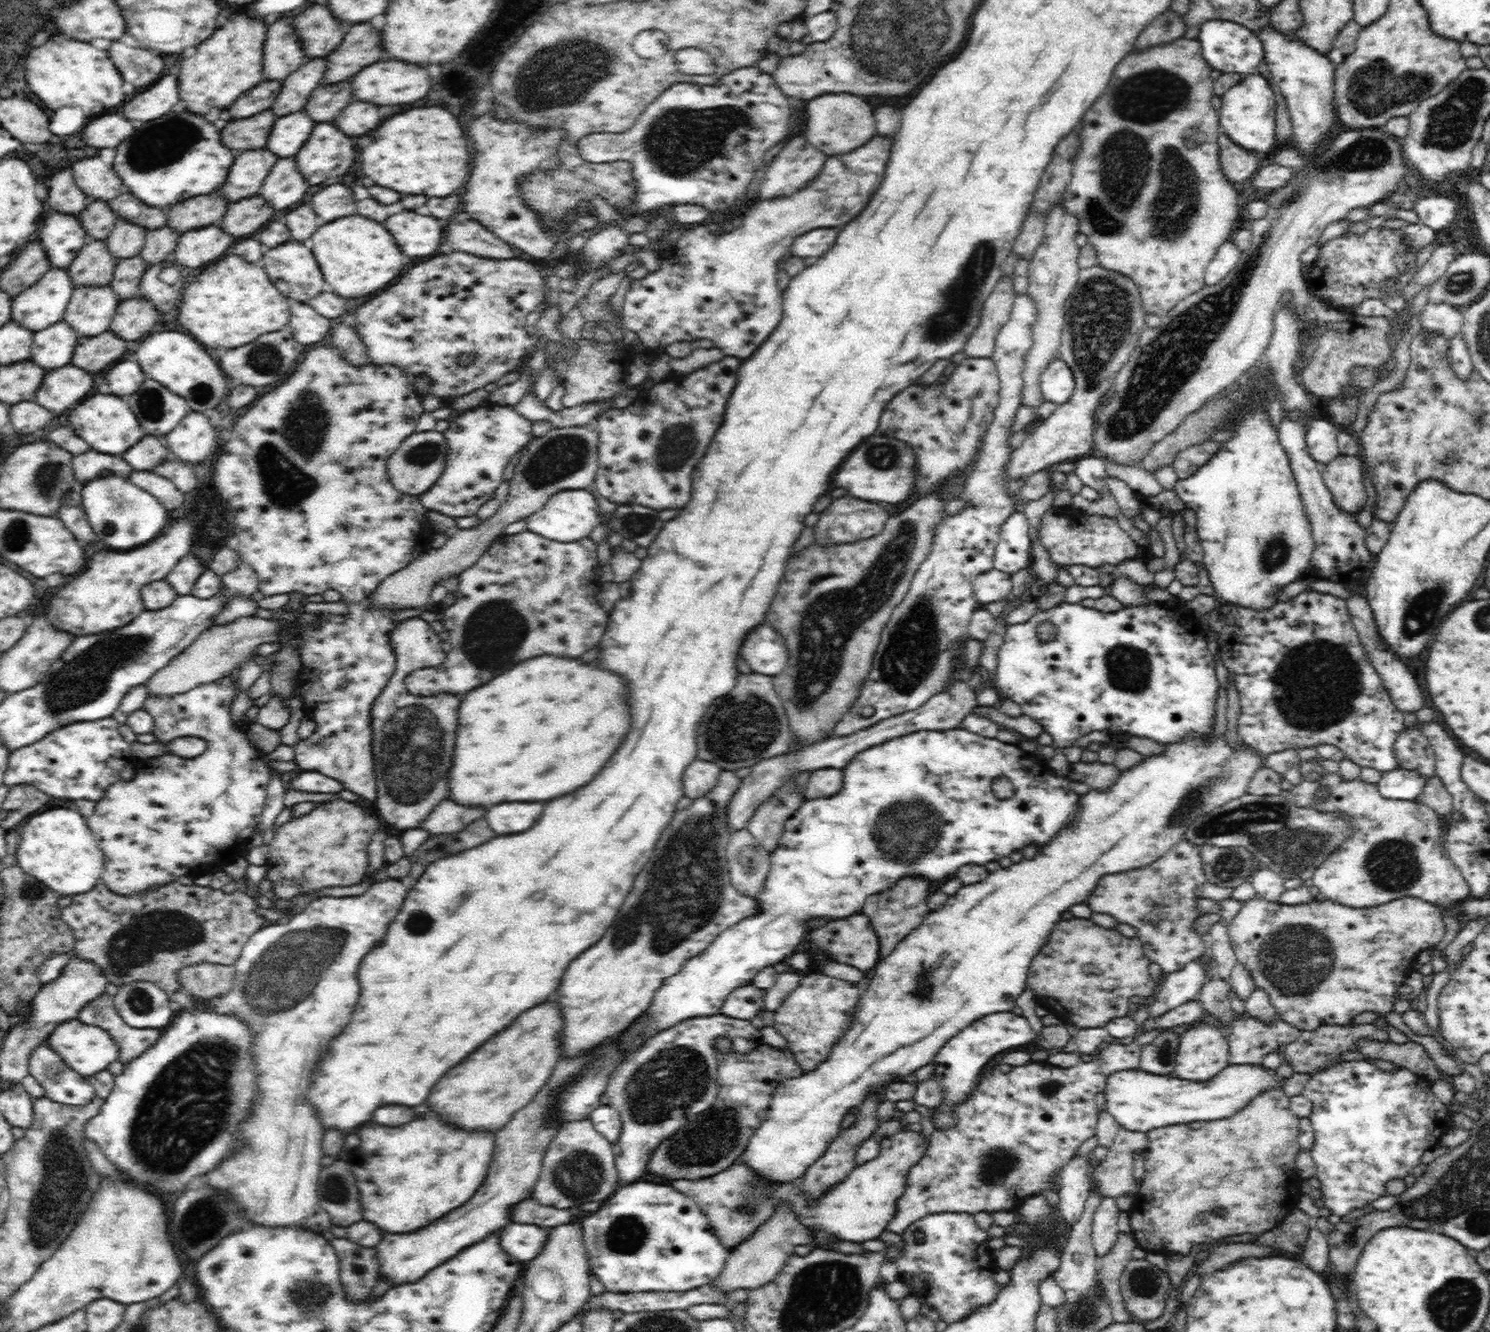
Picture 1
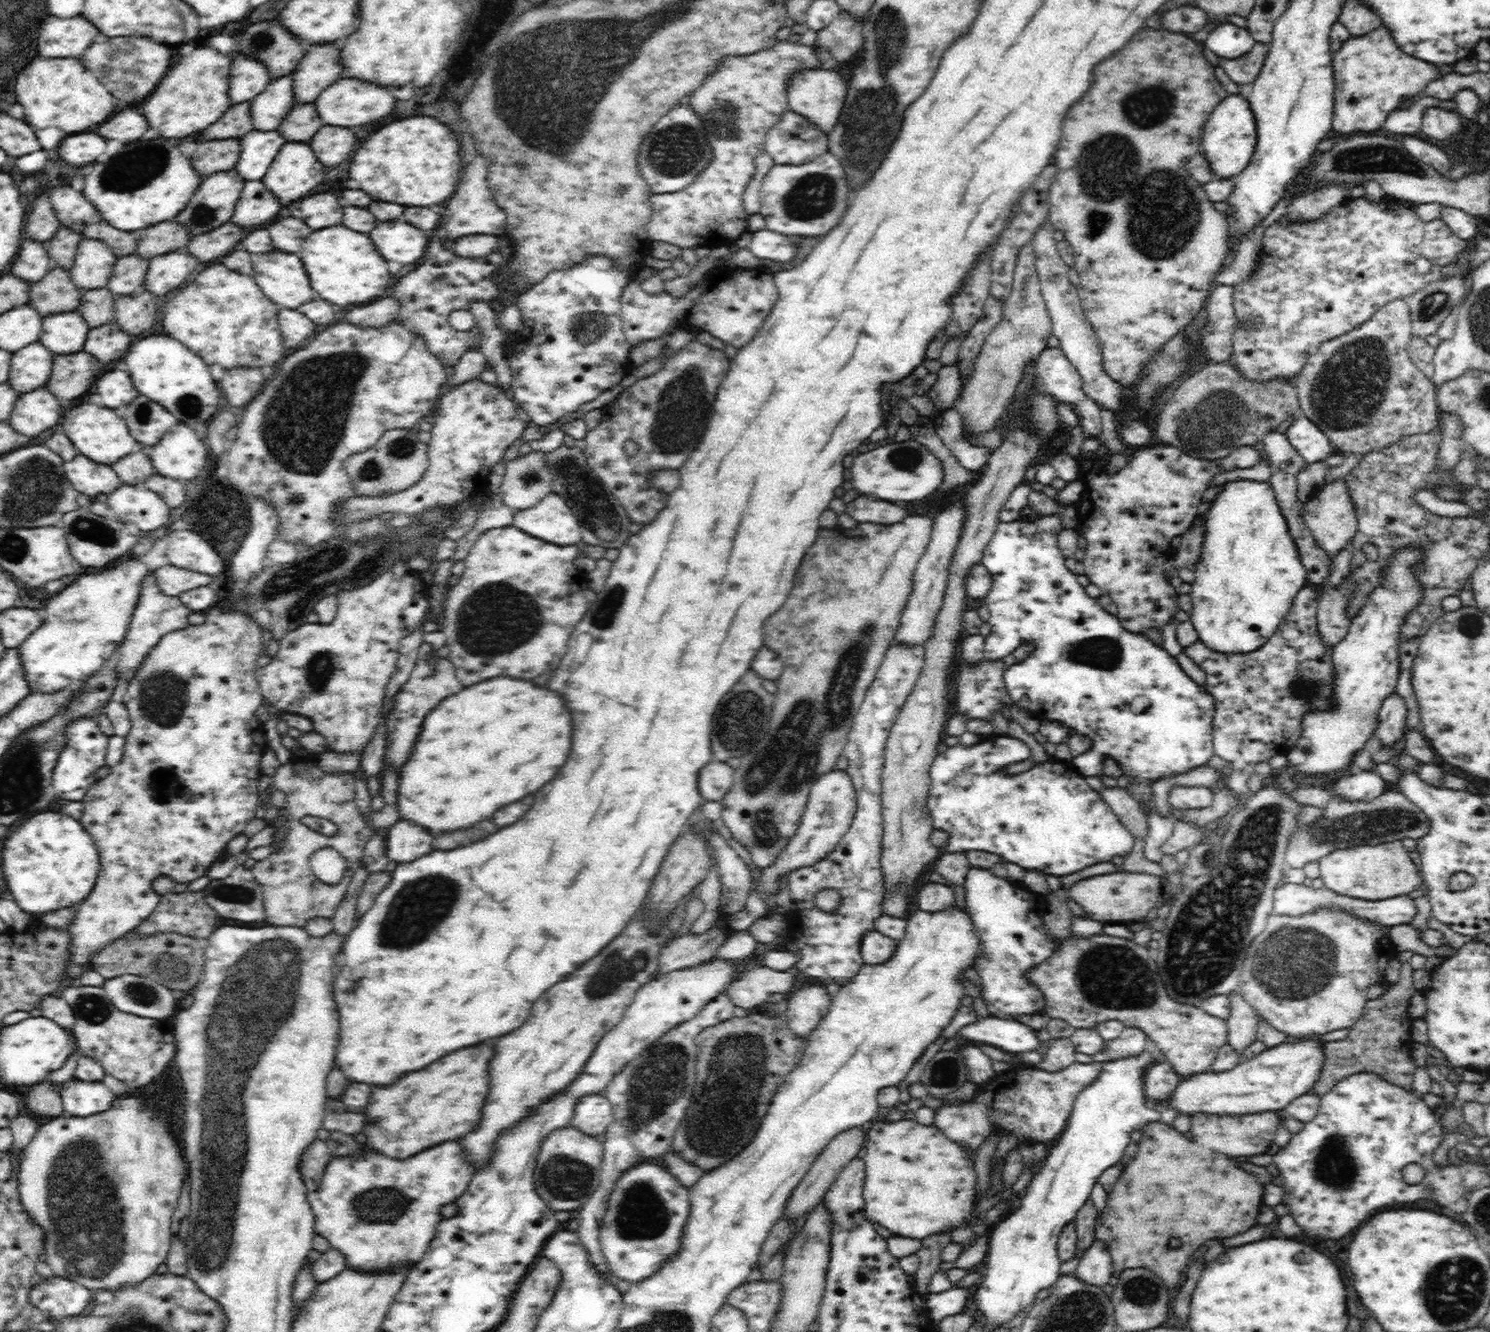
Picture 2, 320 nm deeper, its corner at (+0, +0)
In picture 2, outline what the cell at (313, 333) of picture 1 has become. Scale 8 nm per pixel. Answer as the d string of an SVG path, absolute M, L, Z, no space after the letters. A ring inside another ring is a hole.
M280 310L280 330L284 336L283 345L286 348L294 348L294 346L300 346L304 344L310 336L314 336L316 332L316 326L314 323L296 312L296 310Z

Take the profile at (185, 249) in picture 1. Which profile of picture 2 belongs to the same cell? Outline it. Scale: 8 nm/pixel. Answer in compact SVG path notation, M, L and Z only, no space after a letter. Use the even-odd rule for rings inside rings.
M184 250L155 256L149 260L148 274L142 288L164 300L175 292L180 284L192 278L199 271L198 268L201 270L200 264L204 263Z

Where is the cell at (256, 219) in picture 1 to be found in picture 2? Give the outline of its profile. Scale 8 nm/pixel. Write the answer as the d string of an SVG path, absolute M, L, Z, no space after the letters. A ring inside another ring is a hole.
M230 222L199 236L191 238L184 251L195 256L200 262L214 262L216 258L232 252L242 241L244 234L242 227Z

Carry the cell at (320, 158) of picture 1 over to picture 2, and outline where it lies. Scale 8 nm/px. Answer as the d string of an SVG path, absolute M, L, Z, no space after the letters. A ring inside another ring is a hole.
M308 142L284 143L277 157L268 167L266 174L261 178L262 184L265 184L265 187L284 206L292 200L308 196L322 180L324 180L324 166L318 162L318 158L312 152Z

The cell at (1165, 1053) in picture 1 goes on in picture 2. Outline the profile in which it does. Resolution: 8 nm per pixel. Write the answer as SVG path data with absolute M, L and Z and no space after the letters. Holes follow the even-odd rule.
M1156 1060L1152 1066L1144 1070L1144 1092L1149 1103L1153 1107L1166 1107L1170 1094L1176 1090L1176 1086L1183 1079L1172 1065L1166 1060L1159 1062Z

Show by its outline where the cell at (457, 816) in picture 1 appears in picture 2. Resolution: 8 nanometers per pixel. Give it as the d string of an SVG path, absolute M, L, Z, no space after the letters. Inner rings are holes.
M399 820L385 837L388 858L398 863L412 862L432 850L432 838L424 828Z

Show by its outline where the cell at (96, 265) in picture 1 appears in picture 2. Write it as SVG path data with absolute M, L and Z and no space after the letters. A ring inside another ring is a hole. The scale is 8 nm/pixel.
M52 267L48 275L31 284L29 305L44 317L77 310L83 291L71 281L69 274L66 268Z

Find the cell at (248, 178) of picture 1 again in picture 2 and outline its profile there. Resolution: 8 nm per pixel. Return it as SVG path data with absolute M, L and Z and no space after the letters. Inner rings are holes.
M235 168L216 172L203 178L199 188L188 201L188 206L175 217L174 221L184 225L190 237L208 233L218 226L227 224L234 214L234 208L237 206L245 182L246 180Z

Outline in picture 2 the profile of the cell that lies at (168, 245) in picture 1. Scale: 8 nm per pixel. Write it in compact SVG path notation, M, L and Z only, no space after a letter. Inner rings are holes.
M135 252L122 256L114 264L114 272L110 275L107 289L114 294L137 294L144 284L148 274L149 260L138 256Z

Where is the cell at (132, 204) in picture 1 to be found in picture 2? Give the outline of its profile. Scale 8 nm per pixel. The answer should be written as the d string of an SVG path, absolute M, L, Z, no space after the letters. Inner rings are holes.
M105 220L87 226L83 230L83 234L86 239L103 240L118 259L134 253L138 242L136 231L118 230L110 226Z

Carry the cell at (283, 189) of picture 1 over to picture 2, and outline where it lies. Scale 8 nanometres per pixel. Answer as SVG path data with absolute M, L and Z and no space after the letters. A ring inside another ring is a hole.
M248 180L229 222L242 228L264 224L280 212L282 206L276 200L261 180Z

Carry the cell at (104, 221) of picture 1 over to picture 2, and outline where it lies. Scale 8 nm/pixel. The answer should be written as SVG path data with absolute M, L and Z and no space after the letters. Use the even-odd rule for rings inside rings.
M61 226L55 236L44 244L53 267L66 268L66 271L70 271L82 239L86 239L83 233L76 233Z

